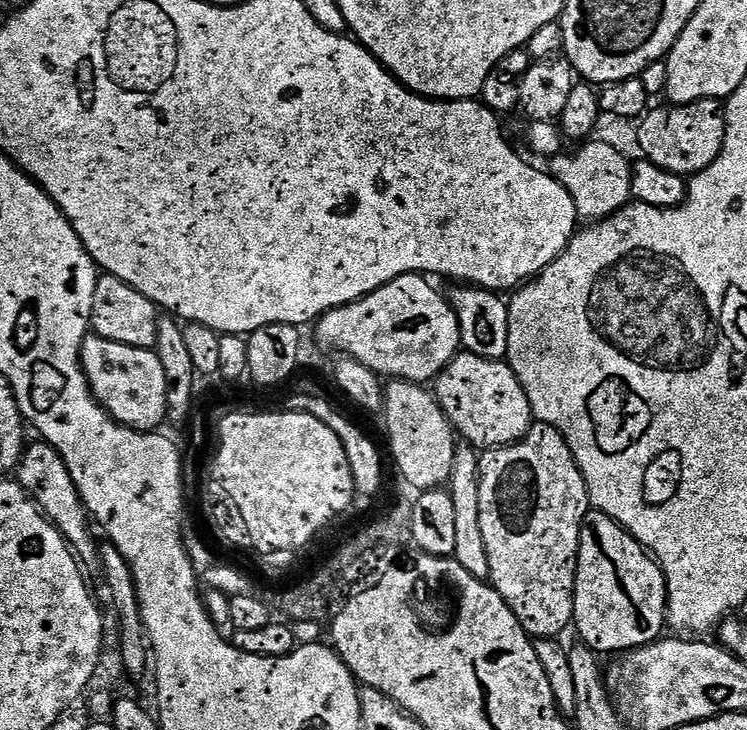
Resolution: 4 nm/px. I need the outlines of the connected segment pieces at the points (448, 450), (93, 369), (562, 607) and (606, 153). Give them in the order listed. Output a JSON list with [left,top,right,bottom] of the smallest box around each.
[[382,379,458,490],[80,334,168,432],[478,423,590,638],[548,140,632,222]]

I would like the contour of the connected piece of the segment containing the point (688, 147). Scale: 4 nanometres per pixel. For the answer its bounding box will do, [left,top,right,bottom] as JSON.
[636,100,726,178]

